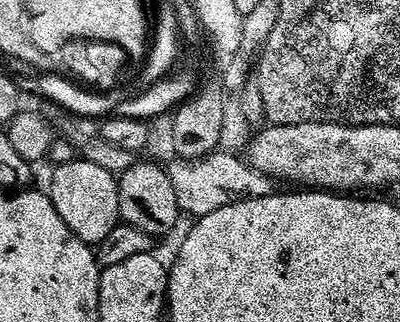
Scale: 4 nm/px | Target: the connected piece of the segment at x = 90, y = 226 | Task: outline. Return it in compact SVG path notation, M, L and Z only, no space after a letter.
M82 157L58 164L52 171L55 172L51 175L49 194L53 209L57 209L61 221L65 221L65 225L69 225L69 229L73 229L81 241L92 245L105 241L109 229L121 222L117 176L109 173L109 169L101 169L101 165L93 165L93 161L85 161Z

